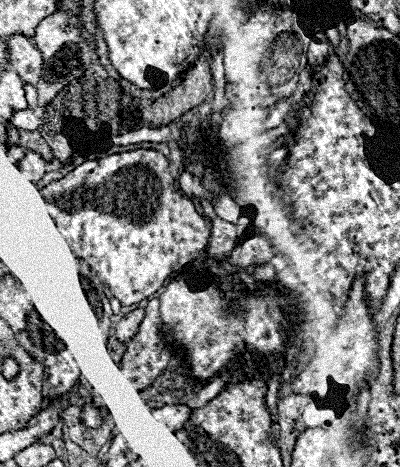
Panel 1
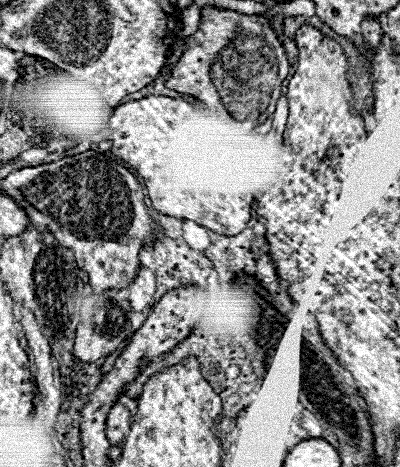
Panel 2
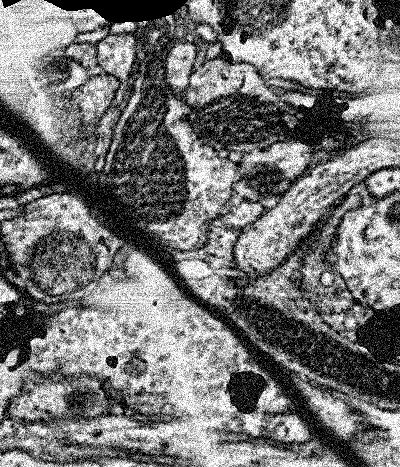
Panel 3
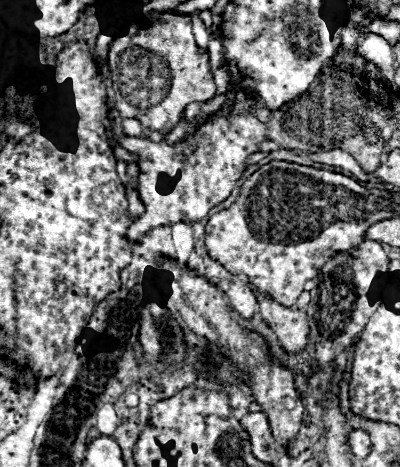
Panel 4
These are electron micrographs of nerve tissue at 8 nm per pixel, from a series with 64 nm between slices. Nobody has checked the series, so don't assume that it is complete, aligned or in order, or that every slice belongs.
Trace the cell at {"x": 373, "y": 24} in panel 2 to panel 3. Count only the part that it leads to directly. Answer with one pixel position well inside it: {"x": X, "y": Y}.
{"x": 85, "y": 397}

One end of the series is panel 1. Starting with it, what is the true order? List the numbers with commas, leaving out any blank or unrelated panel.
1, 4, 3, 2

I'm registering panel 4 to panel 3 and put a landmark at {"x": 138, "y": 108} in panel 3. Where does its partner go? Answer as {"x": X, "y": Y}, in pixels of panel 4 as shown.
{"x": 351, "y": 194}

